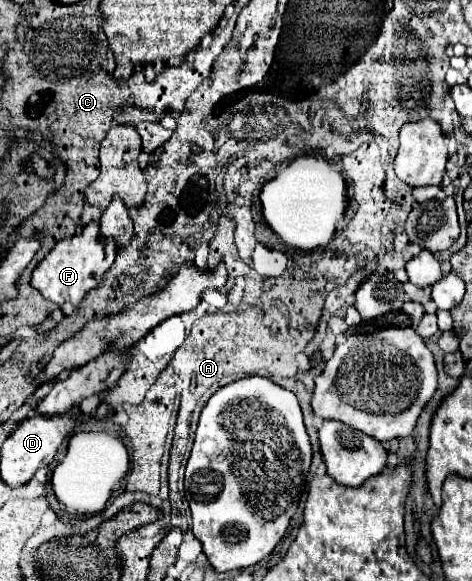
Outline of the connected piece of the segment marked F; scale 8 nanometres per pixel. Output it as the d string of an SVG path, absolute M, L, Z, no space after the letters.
M91 221L89 225L83 225L81 231L71 239L61 239L55 243L51 253L35 267L31 285L49 301L63 305L65 301L71 301L73 305L79 305L87 291L95 289L101 283L101 277L111 269L115 261L117 245L109 241L109 245L99 235L99 223Z

